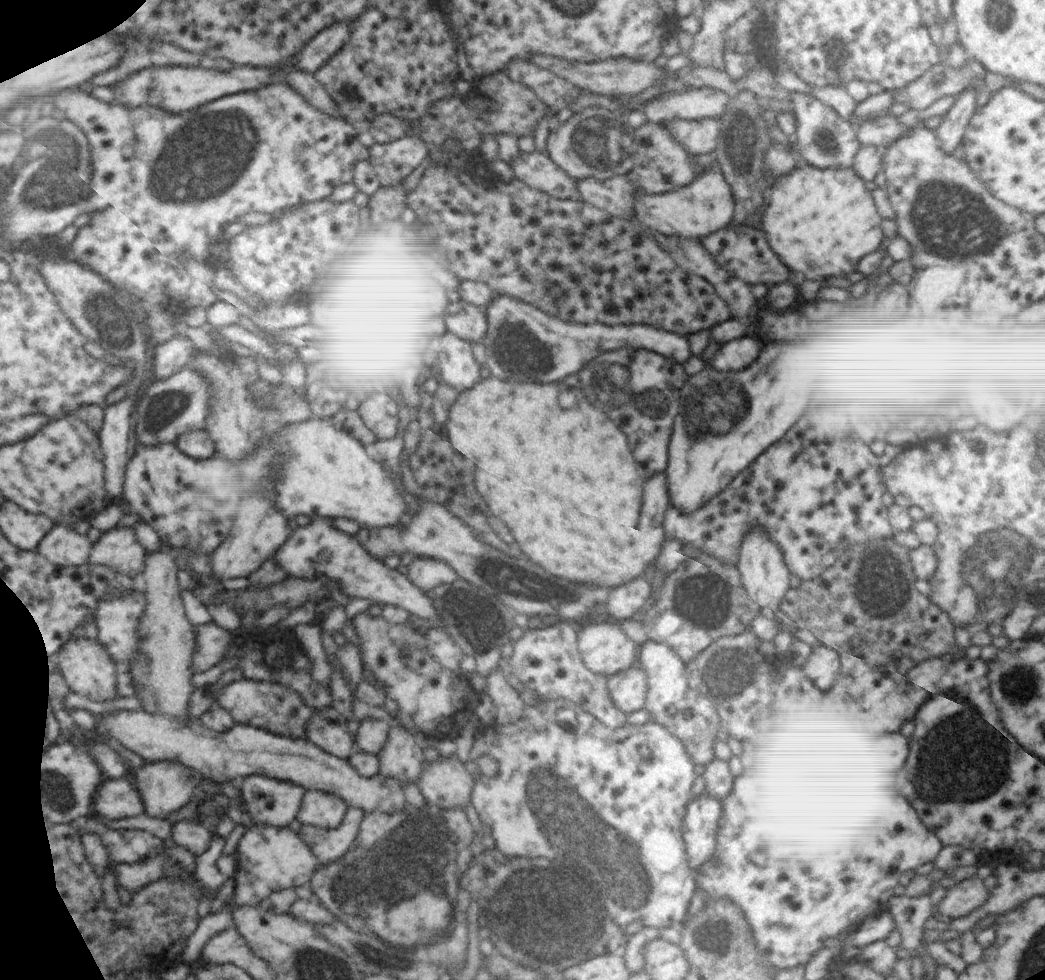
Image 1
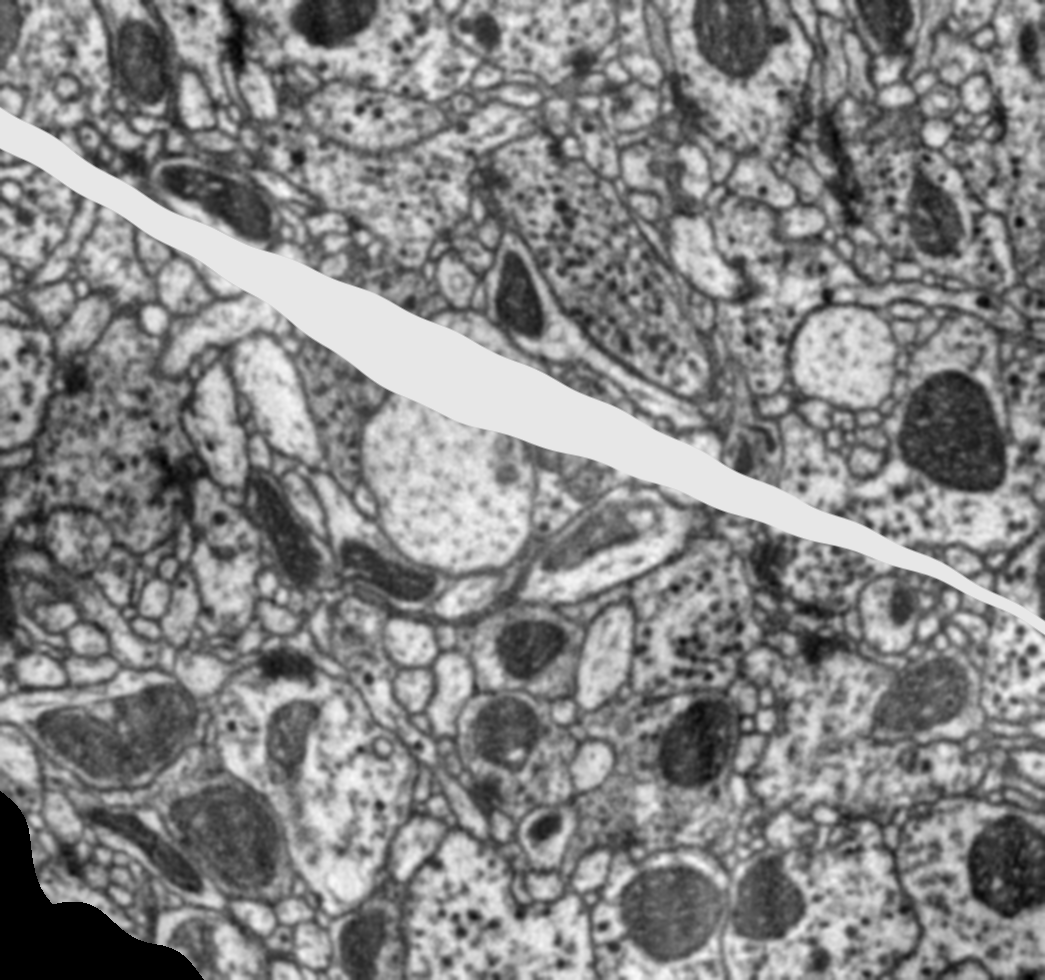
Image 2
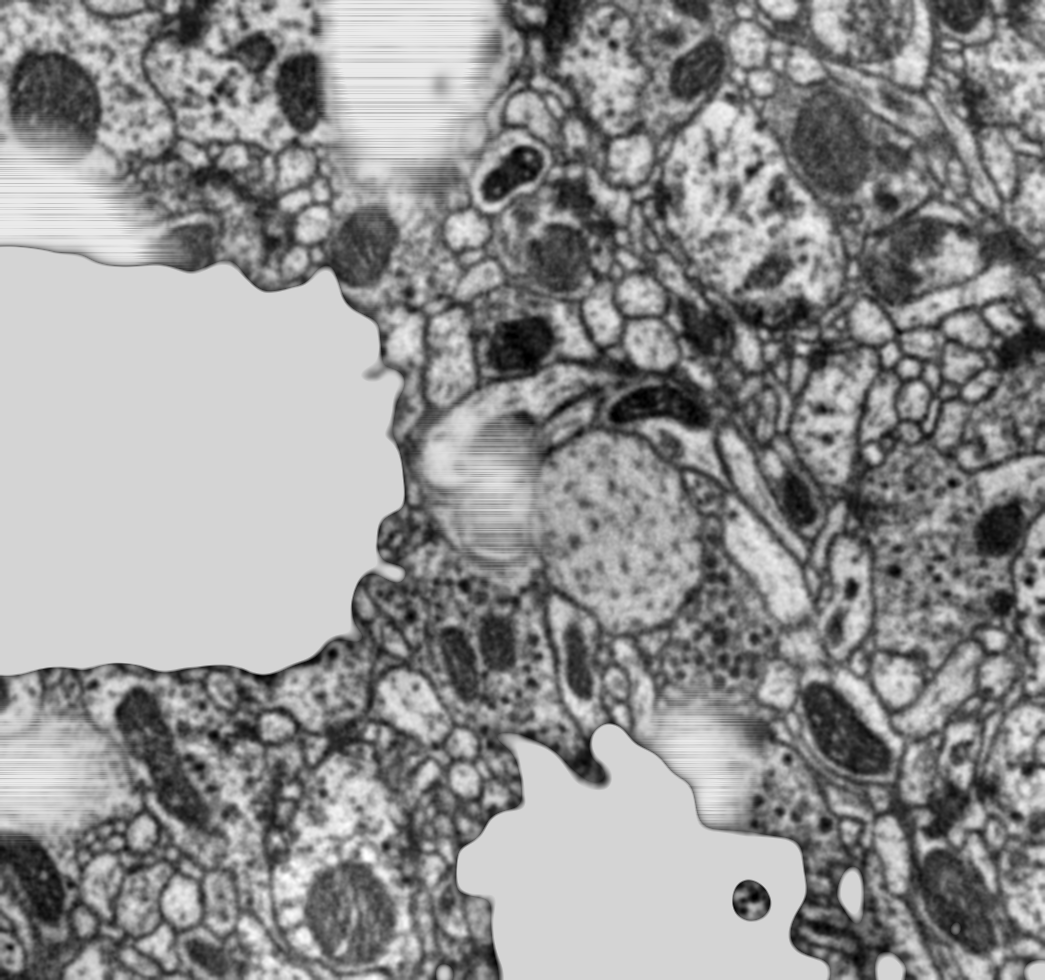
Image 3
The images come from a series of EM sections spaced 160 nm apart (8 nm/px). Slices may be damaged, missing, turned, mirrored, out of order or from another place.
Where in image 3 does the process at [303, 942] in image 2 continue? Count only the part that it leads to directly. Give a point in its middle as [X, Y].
[748, 43]

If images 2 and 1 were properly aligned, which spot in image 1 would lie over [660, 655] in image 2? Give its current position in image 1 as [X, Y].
[805, 515]

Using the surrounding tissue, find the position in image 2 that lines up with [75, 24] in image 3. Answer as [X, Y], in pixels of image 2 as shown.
[995, 951]

